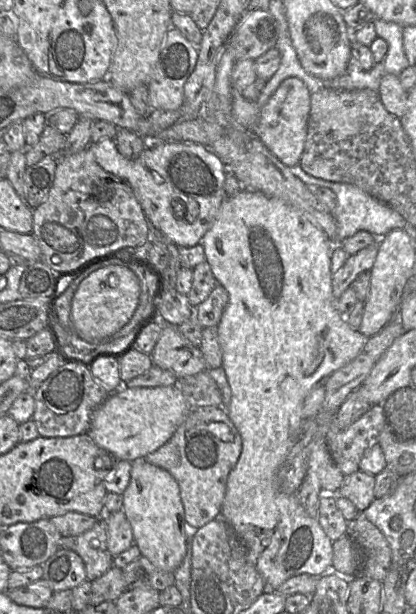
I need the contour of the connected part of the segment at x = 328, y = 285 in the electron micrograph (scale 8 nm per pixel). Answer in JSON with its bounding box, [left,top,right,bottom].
[200,189,367,592]

